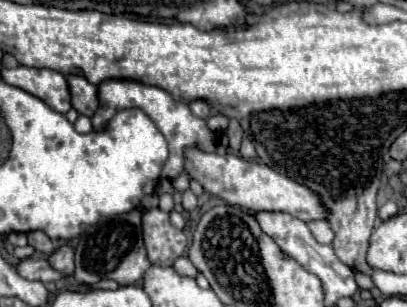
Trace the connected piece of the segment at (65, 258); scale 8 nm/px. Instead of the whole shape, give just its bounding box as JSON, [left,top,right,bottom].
[48,245,74,275]

